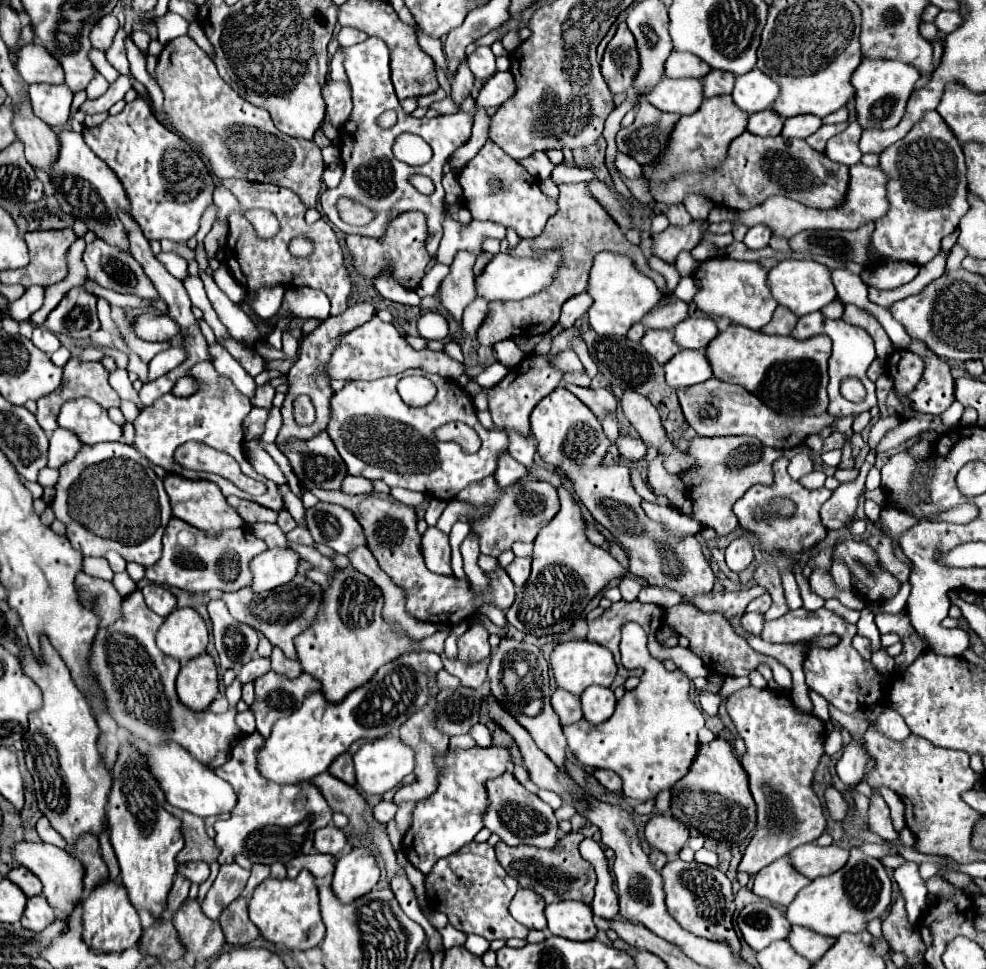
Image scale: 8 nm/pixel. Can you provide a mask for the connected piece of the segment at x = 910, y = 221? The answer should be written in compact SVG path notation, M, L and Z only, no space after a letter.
M926 111L926 115L914 125L908 135L880 153L880 167L888 175L888 199L890 211L876 221L872 235L872 245L876 249L874 263L884 261L908 261L914 265L926 265L940 253L942 237L956 231L960 219L968 213L968 181L966 165L960 141L948 131L944 119L936 111Z

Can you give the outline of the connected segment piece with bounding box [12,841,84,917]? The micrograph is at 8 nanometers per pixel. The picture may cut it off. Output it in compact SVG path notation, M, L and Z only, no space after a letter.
M30 841L18 843L16 847L12 847L12 855L42 881L44 897L58 911L58 915L60 917L70 917L74 913L74 909L80 905L80 899L82 899L84 865L76 857L68 855L64 849L42 843L42 841L38 841L38 843L30 843Z

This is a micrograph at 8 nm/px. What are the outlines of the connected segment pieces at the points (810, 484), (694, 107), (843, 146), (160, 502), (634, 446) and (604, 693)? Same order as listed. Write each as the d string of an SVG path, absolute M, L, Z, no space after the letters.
M815 470L810 475L804 475L804 479L798 479L798 483L804 485L806 489L820 489L820 487L824 487L824 479L826 479L826 475L822 471Z
M664 77L654 91L650 91L648 101L666 113L690 115L698 111L704 99L700 79L668 79Z
M850 121L846 131L834 135L828 143L826 143L826 155L836 161L836 163L842 163L842 165L854 165L860 161L862 153L860 153L860 147L858 147L858 141L860 141L860 135L862 135L862 129L858 127L856 121Z
M98 443L84 445L80 453L60 467L60 479L56 483L56 499L52 501L56 519L66 523L66 537L74 549L88 557L104 557L106 551L120 553L126 561L140 565L154 565L162 553L162 533L172 519L170 499L164 491L162 479L152 471L148 459L126 443Z
M620 435L618 441L616 441L616 447L620 451L620 455L632 463L636 461L642 461L646 457L646 447L640 439L636 437L630 437L630 435Z
M592 685L580 695L580 703L582 703L582 713L584 713L582 717L586 721L598 725L598 723L610 719L610 715L614 713L616 697L614 697L612 689Z

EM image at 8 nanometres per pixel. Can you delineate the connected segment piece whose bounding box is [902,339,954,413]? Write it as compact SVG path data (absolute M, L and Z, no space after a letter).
M912 339L906 349L922 355L922 359L926 359L926 369L922 381L902 401L918 413L944 413L954 403L954 379L948 363L916 339Z

